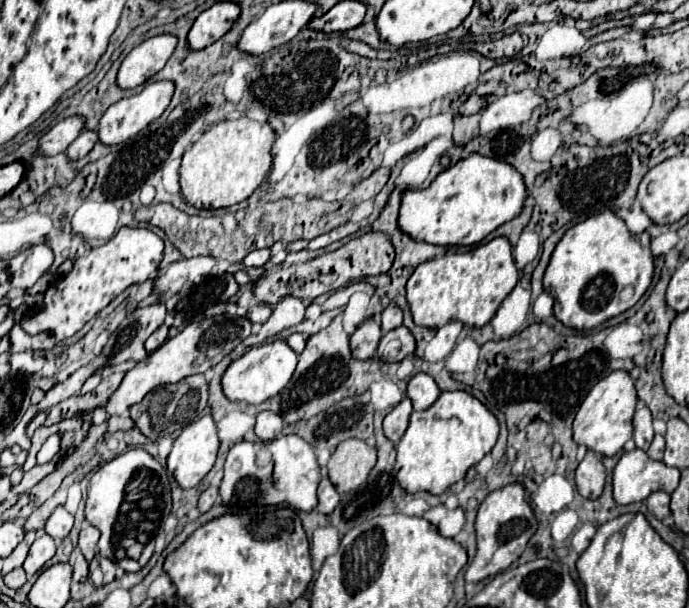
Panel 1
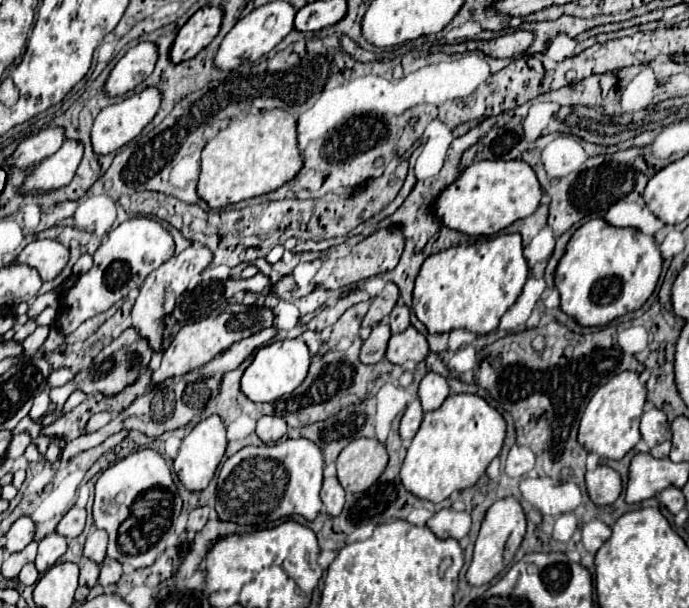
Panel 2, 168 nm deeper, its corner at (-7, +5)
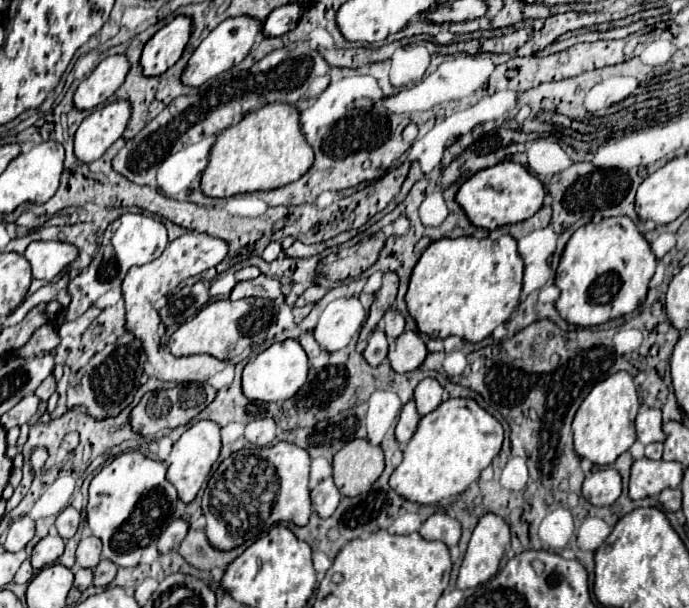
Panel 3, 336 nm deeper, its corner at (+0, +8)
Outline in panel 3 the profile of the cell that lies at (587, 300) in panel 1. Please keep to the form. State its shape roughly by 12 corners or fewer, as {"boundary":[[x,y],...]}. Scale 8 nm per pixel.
{"boundary":[[631,218],[573,232],[555,308],[585,328],[631,314],[657,258]]}

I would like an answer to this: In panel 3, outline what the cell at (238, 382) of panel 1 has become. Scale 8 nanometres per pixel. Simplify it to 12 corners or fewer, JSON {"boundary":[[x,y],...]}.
{"boundary":[[299,340],[277,342],[247,362],[243,394],[283,402],[305,384]]}

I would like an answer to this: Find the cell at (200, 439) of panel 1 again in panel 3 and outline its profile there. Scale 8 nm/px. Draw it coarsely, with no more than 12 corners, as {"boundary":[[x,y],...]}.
{"boundary":[[197,420],[173,444],[167,478],[197,496],[221,448],[219,426]]}

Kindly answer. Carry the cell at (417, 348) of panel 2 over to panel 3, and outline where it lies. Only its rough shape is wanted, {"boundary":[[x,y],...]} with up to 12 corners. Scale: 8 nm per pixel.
{"boundary":[[405,330],[389,344],[395,372],[419,368],[427,348],[415,332]]}

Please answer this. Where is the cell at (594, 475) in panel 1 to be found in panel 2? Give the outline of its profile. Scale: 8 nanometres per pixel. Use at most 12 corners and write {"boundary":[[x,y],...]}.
{"boundary":[[600,465],[586,473],[594,505],[612,505],[622,493],[622,479]]}

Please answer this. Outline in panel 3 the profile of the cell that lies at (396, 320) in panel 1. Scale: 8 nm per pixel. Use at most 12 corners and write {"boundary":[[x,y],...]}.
{"boundary":[[387,310],[383,326],[387,338],[397,338],[405,330],[399,310]]}

